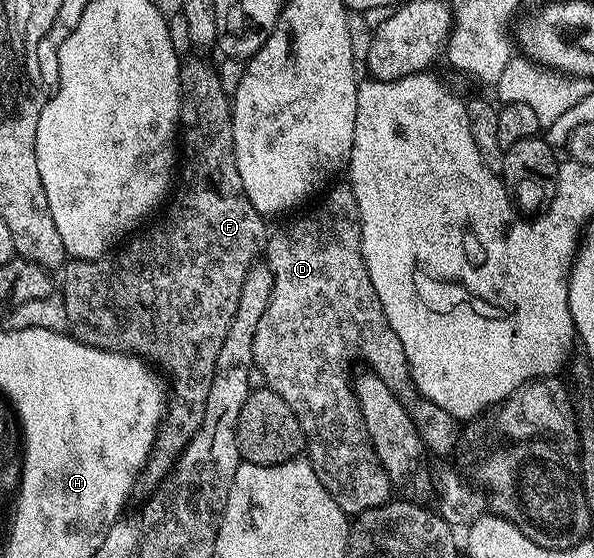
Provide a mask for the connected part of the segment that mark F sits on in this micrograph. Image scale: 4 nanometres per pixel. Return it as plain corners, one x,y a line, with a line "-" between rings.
187,56
178,66
178,78
180,79
180,91
182,92
180,153
181,156
183,153
186,158
183,161
181,158
180,180
173,190
172,200
169,202
169,205
171,204
170,210
167,211
166,217
160,218
151,229
143,228
141,232
131,236
125,244
107,253
105,257
97,257
91,261
71,260
64,269
66,278
60,281
60,296
64,299
64,311
68,311
69,336
97,349
110,349
113,353
129,351
153,363
172,382
172,400
169,402
162,428
158,430
158,440
155,441
154,450
151,451
149,459
146,460
142,472
138,474
136,482
137,488
139,490
146,489
145,491
157,489
159,484
169,477
170,470
178,462
179,455
186,450
187,443
194,438
194,433
204,419
208,391
212,387
212,375
216,371
216,355
220,355
220,347
224,347
224,335
228,335
228,327
232,327
232,319
236,315
236,307
240,303
240,291
244,287
244,279
251,267
263,256
268,240
268,228
266,229
265,223
262,222
265,221
263,214
258,213
256,207
252,207
252,199
248,199
248,195
244,191
244,183
240,179
240,171
234,154
234,115
231,98
220,87
217,68
213,64
209,65
204,58
194,56

